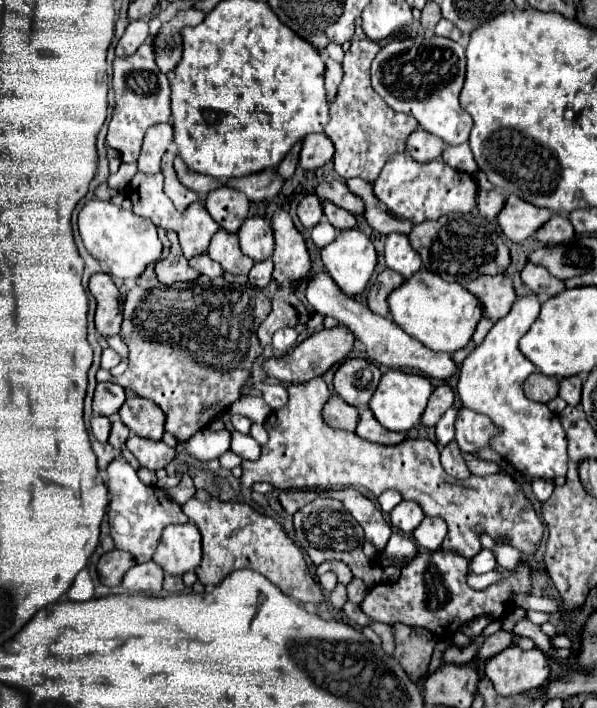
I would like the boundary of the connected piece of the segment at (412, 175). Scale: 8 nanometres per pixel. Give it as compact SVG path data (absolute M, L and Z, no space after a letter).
M407 152L393 154L383 166L379 178L373 182L373 194L397 218L407 218L411 224L437 220L451 212L469 214L477 208L477 182L471 174L449 168L441 158L427 164L415 162Z

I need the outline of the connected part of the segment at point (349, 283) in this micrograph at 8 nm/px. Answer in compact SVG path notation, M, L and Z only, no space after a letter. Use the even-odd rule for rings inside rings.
M349 228L339 232L327 248L321 248L321 260L339 288L355 296L369 282L377 264L377 252L369 236L357 228Z

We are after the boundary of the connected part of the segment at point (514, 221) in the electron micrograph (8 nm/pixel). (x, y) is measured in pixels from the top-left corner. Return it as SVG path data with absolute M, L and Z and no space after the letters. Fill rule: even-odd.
M511 194L507 198L505 208L497 216L497 222L509 240L523 242L529 236L533 236L551 216L551 210L533 206L527 200L519 200L519 196Z

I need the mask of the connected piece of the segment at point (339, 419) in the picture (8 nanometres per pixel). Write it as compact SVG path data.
M333 394L323 408L323 416L325 416L327 424L355 432L357 422L359 422L359 408L345 404L343 400L339 400L339 396Z

